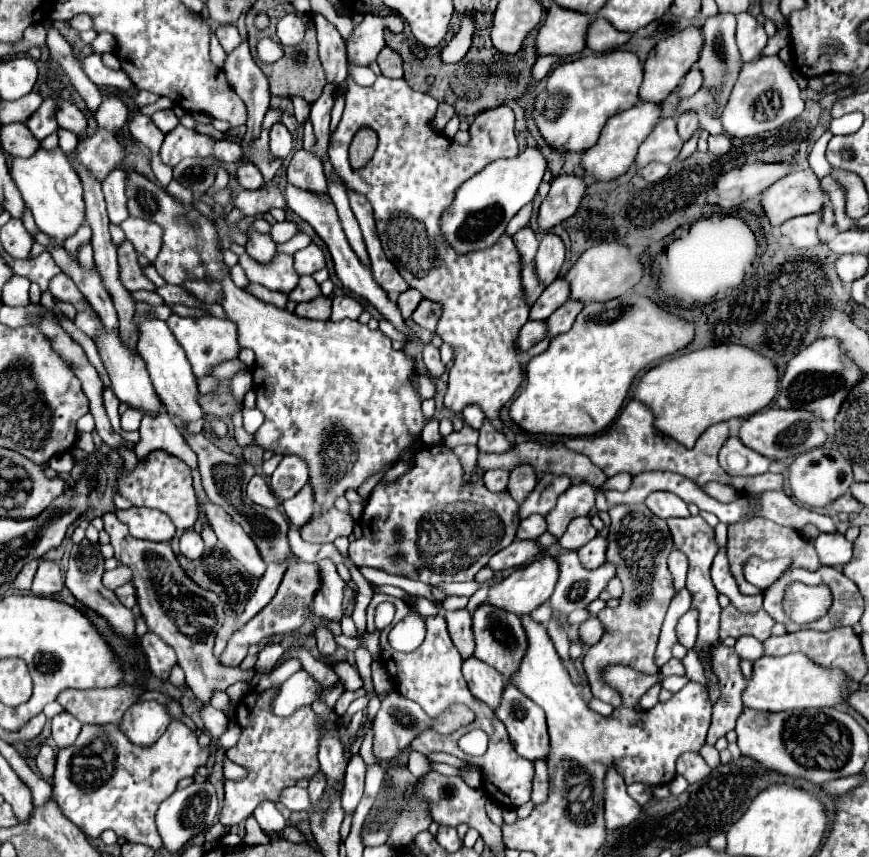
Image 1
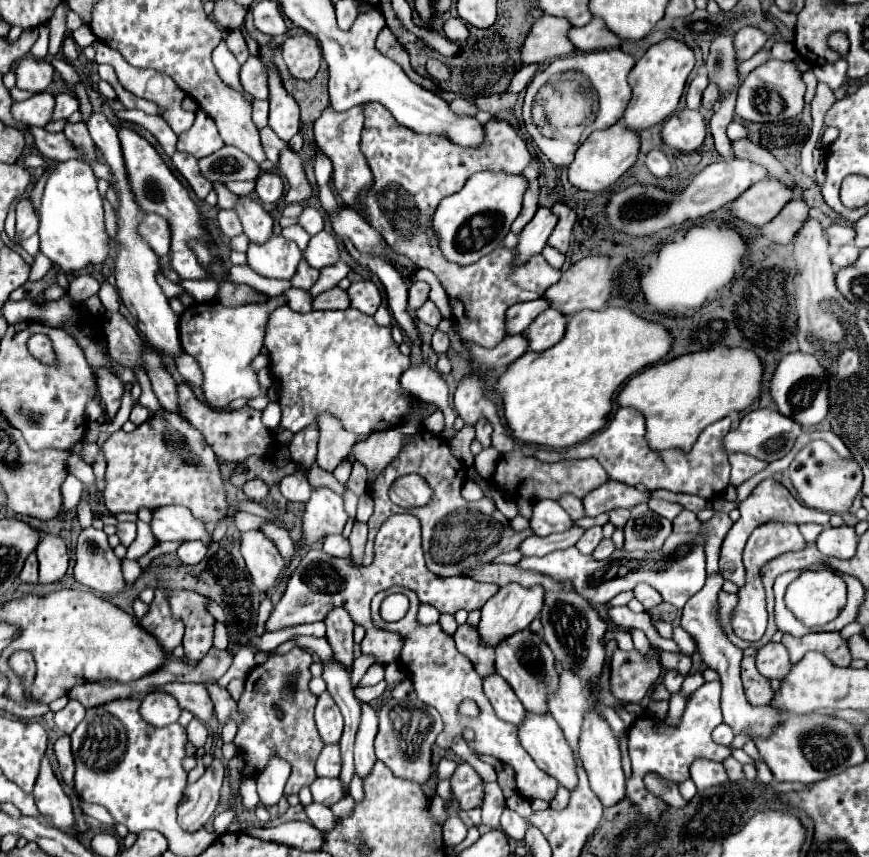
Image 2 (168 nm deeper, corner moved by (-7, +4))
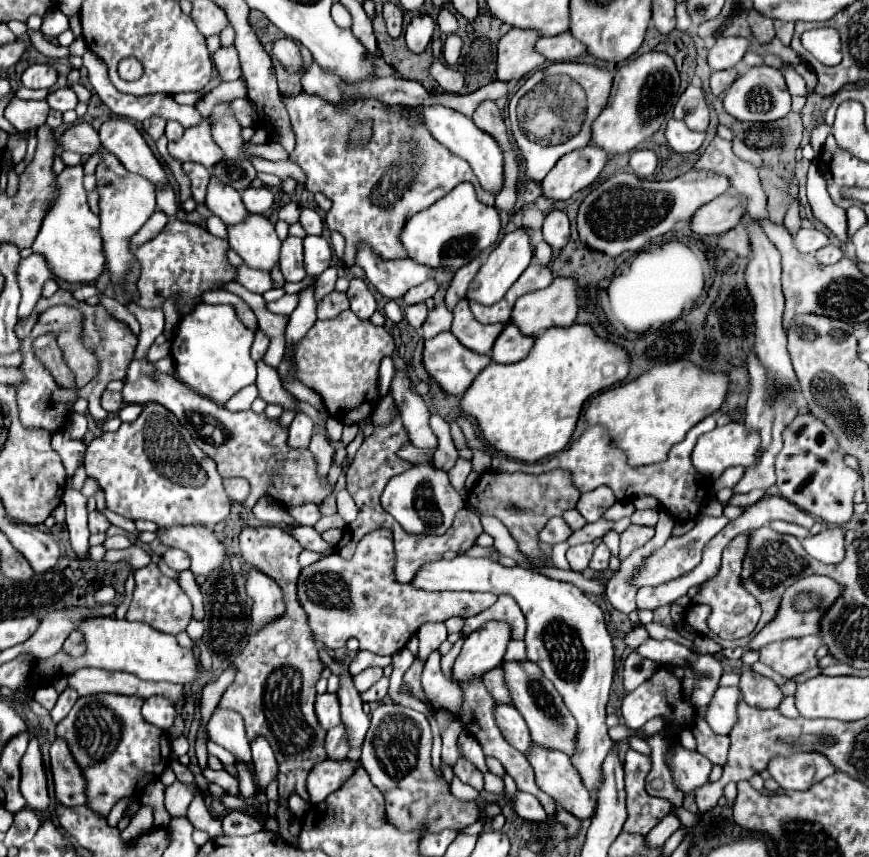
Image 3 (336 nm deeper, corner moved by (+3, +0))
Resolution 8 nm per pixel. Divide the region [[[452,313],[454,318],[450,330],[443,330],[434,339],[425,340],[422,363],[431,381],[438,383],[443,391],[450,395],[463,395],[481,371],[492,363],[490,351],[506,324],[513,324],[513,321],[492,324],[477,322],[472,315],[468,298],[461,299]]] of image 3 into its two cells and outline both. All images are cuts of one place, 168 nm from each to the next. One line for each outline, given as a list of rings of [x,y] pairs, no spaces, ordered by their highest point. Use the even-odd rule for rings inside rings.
[[[468,298],[461,299],[452,313],[454,318],[450,327],[451,333],[464,347],[484,355],[490,354],[498,335],[503,331],[506,324],[513,324],[512,320],[492,324],[477,322],[477,319],[474,319],[472,315]]]
[[[443,330],[434,339],[425,340],[424,351],[422,351],[425,370],[430,375],[431,381],[438,383],[441,389],[450,395],[463,395],[465,391],[478,377],[485,367],[492,363],[490,354],[484,355],[477,351],[469,350],[468,347],[459,342],[450,330]]]

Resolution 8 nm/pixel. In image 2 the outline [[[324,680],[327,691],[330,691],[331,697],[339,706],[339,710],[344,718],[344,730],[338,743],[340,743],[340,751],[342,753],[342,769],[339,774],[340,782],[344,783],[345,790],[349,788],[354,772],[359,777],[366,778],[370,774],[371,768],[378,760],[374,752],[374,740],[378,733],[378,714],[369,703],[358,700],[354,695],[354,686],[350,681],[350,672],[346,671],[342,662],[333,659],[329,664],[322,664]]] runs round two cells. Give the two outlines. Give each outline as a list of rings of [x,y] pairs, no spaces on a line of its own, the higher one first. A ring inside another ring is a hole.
[[[333,659],[329,664],[322,664],[327,691],[339,706],[344,718],[344,730],[338,743],[342,753],[342,769],[339,774],[340,782],[344,783],[345,790],[349,788],[354,777],[354,741],[361,720],[361,709],[358,698],[354,695],[354,686],[350,681],[350,672],[346,671],[342,662]]]
[[[358,700],[361,720],[354,741],[354,766],[361,778],[370,774],[378,760],[374,752],[374,740],[378,733],[378,714],[369,703]]]

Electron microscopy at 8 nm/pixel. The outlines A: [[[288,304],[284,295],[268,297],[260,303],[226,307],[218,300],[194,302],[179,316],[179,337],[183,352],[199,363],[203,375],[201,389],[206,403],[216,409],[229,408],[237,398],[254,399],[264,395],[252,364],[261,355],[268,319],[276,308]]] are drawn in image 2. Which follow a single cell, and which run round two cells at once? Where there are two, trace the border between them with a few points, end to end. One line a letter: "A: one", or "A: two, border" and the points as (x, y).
A: one

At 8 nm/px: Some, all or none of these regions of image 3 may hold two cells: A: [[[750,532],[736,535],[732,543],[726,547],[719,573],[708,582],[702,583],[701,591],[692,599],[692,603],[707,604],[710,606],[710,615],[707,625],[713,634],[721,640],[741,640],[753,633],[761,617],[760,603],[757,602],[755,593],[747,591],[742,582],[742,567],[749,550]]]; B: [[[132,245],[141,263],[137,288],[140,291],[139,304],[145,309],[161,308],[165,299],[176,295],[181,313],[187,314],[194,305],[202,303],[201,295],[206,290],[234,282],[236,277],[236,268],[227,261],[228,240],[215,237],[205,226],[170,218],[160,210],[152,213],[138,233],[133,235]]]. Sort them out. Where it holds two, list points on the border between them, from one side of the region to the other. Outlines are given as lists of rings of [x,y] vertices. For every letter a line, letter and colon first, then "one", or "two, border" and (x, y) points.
A: one
B: two, border (170, 218), (163, 230), (153, 238), (135, 247)

